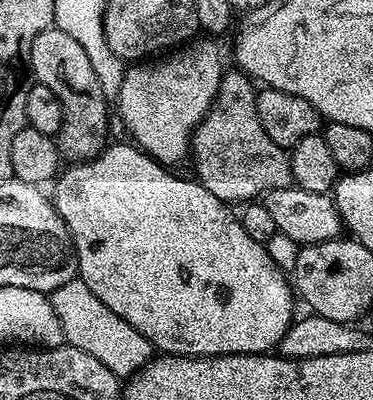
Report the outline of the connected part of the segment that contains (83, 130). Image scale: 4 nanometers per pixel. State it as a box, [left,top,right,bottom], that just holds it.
[29,27,109,163]

